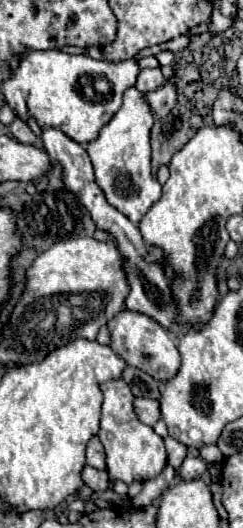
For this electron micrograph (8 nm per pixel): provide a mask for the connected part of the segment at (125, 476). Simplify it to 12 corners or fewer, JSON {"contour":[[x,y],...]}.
{"contour":[[123,379],[103,393],[99,439],[109,483],[147,481],[167,449],[133,411]]}

